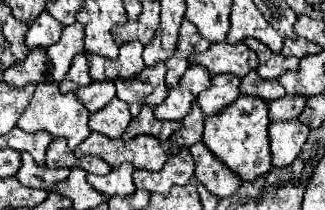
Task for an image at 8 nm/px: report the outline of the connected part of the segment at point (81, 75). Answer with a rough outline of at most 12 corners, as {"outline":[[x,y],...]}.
{"outline":[[78,53],[58,83],[62,93],[92,83],[86,53]]}

